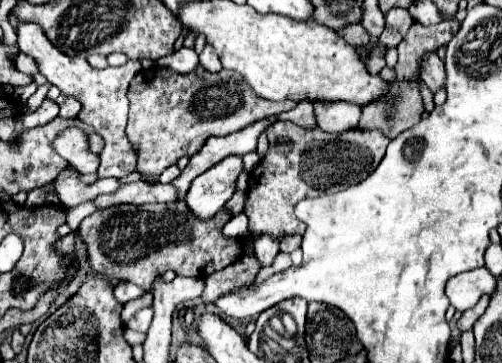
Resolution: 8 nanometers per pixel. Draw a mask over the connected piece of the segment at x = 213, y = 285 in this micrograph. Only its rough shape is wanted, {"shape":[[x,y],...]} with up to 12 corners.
{"shape":[[242,256],[218,274],[204,280],[200,300],[214,298],[254,282],[260,262]]}

